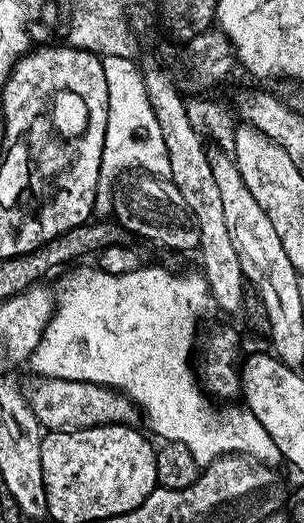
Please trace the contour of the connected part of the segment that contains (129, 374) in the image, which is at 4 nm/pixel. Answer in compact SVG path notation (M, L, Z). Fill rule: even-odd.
M98 267L92 269L75 269L72 273L67 273L59 281L59 289L54 290L55 294L55 314L49 319L49 323L45 327L45 331L41 335L41 339L37 343L35 352L29 358L29 365L32 365L34 372L40 377L49 377L53 379L71 380L71 381L88 381L91 384L104 385L108 388L118 391L131 399L132 402L143 404L143 409L147 412L147 421L151 424L151 429L157 436L163 437L164 442L176 441L185 447L189 447L189 451L193 455L193 459L197 459L200 467L206 467L211 464L215 458L222 455L242 455L248 459L254 459L259 463L275 463L280 460L277 451L277 443L273 443L273 439L269 439L269 431L265 431L265 427L261 427L261 423L257 423L257 419L242 404L227 403L218 409L217 406L211 405L212 398L201 388L200 382L197 380L196 370L191 367L191 348L195 345L195 332L199 329L199 320L206 315L210 309L216 308L216 303L211 298L211 288L206 285L202 276L196 277L174 277L167 269L150 269L144 267L137 271L129 271L125 275L109 275Z

